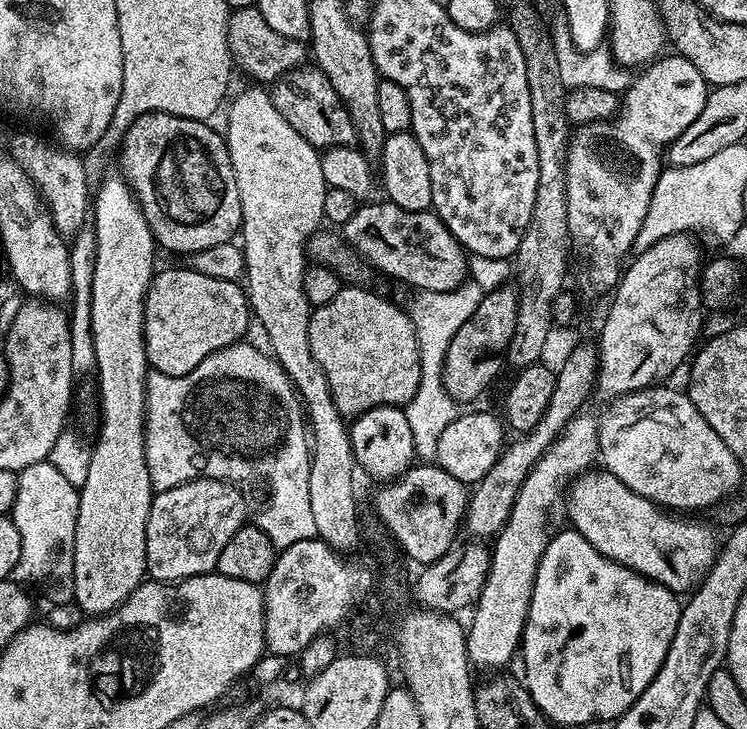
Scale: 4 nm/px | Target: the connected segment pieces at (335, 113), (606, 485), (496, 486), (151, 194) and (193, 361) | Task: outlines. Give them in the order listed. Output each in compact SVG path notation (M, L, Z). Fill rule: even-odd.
M301 66L280 76L271 85L270 95L274 106L278 106L278 114L306 138L317 150L337 148L338 146L352 146L357 143L358 133L350 114L340 103L334 86L315 66Z
M589 470L576 477L568 486L566 493L566 520L576 529L598 554L642 574L647 580L658 582L677 594L688 594L693 591L712 569L718 553L718 536L708 524L700 520L683 520L683 515L669 514L652 500L642 498L626 486L626 482L618 482L614 474L603 470Z
M595 343L580 344L568 352L568 357L555 369L556 381L554 394L550 394L550 402L546 410L540 413L538 422L529 432L521 432L516 441L505 447L502 458L490 466L490 470L471 489L468 498L468 509L464 512L463 531L469 532L469 537L495 538L504 529L510 518L510 510L514 506L514 498L518 498L518 490L522 482L530 474L530 470L540 461L542 454L560 437L564 425L571 422L572 417L581 411L580 408L591 397L596 382L598 367L598 348Z
M151 112L138 117L118 144L119 171L132 187L157 245L163 251L181 252L184 258L229 243L242 228L242 206L228 142L212 126L203 120Z
M187 266L168 268L165 272L157 271L144 300L144 342L149 365L167 376L190 374L190 370L194 370L194 366L198 366L198 362L210 354L237 343L243 337L240 335L248 328L248 320L248 298L245 289L237 281L206 278L206 274L198 274Z

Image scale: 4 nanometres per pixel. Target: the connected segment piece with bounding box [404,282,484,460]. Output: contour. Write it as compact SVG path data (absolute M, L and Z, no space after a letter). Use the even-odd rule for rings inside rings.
M465 282L454 291L420 292L416 298L407 305L406 311L415 328L416 341L419 346L419 386L414 398L405 404L405 414L413 435L414 448L417 457L430 460L435 457L438 439L443 430L458 415L458 405L450 398L444 384L444 364L446 350L449 349L450 340L474 314L478 308L484 291L473 282Z

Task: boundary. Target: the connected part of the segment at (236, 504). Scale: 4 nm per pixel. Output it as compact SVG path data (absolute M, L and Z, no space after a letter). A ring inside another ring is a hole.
M197 478L153 495L146 522L146 566L151 579L175 582L216 571L218 554L249 519L248 500L236 488L227 480Z

